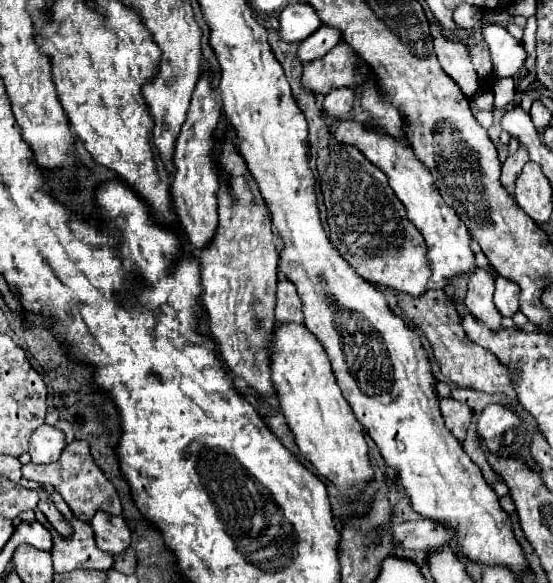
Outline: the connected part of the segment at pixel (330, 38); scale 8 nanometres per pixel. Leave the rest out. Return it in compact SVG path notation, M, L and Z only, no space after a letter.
M321 25L313 35L309 35L305 41L301 41L297 55L303 63L309 63L313 59L323 57L339 41L341 41L341 31L337 31L335 27L329 27L329 25Z

